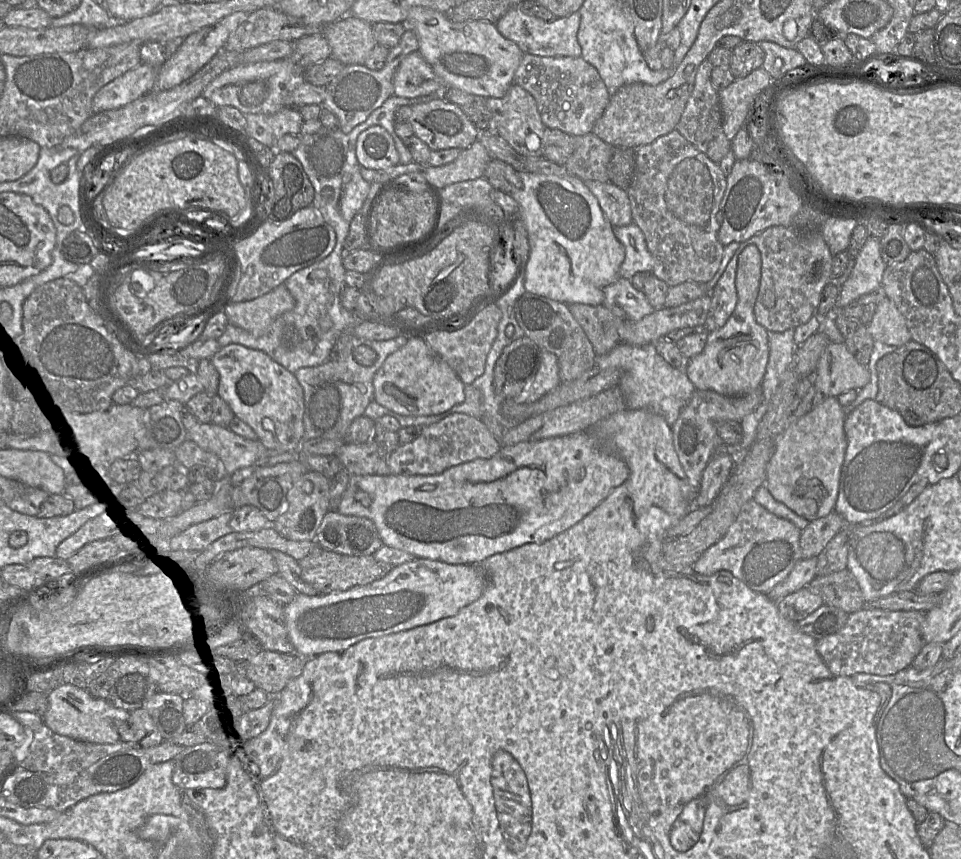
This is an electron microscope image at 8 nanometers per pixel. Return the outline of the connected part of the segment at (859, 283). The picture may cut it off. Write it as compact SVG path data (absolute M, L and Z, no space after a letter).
M868 237L850 276L841 286L836 309L842 309L880 287L885 269L886 265L880 254L880 238Z

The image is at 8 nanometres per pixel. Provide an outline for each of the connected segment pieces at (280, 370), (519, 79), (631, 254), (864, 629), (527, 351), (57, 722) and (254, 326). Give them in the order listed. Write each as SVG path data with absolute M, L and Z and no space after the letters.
M240 344L220 347L210 358L219 374L217 394L246 422L270 453L293 452L304 437L304 392L295 377L261 350Z
M524 54L513 83L527 90L535 99L546 128L573 136L592 133L596 121L609 104L610 95L598 71L581 57L544 57Z
M636 223L613 227L613 232L625 250L619 276L630 280L638 272L651 273L653 258L648 250L645 236Z
M867 608L850 613L843 628L820 638L816 648L828 669L838 676L856 673L892 675L911 665L924 647L921 627L925 612Z
M523 336L507 345L494 367L493 385L503 400L513 400L532 381L540 363L541 349Z
M61 683L48 692L49 707L43 716L44 723L55 733L74 740L96 743L115 744L120 742L121 728L128 723L130 713L116 708L104 699L92 697L86 689Z
M282 283L255 299L229 303L224 312L229 324L259 337L269 330L277 317L293 309L294 305L292 294Z

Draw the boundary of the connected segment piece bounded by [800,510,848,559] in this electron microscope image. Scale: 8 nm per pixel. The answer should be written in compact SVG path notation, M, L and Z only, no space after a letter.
M834 510L824 517L809 521L800 535L801 559L816 557L847 525L844 518Z

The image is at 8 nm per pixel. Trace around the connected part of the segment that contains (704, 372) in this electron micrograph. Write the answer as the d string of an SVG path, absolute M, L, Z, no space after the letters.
M750 245L744 249L738 259L736 271L736 290L738 302L732 315L724 326L709 332L704 349L687 361L686 374L695 389L712 390L726 396L741 396L760 388L769 360L768 331L758 324L754 317L761 278L761 256L758 248Z

